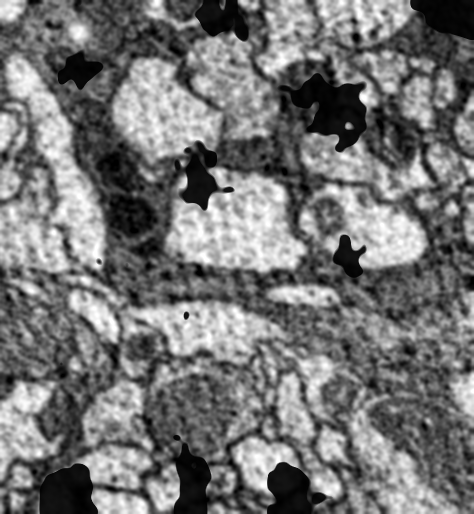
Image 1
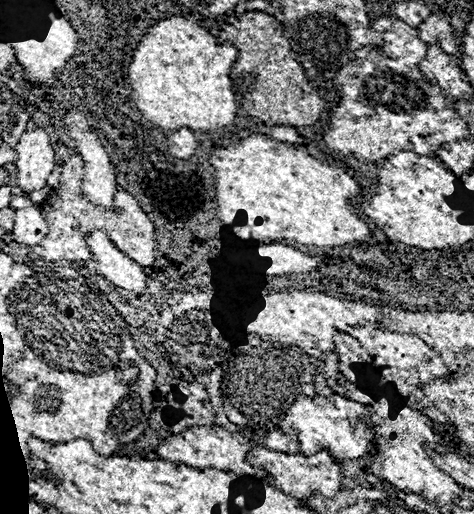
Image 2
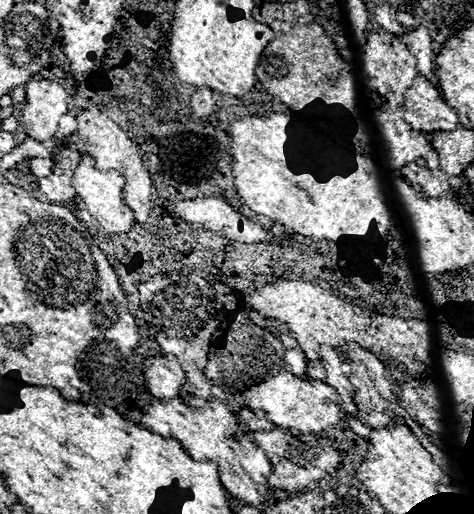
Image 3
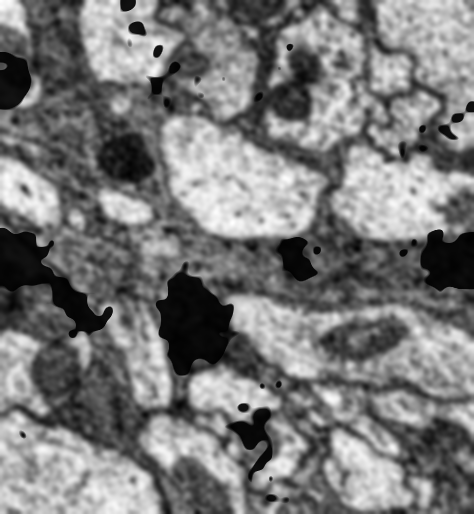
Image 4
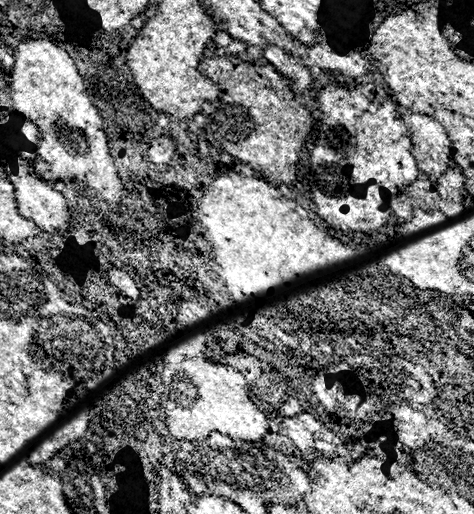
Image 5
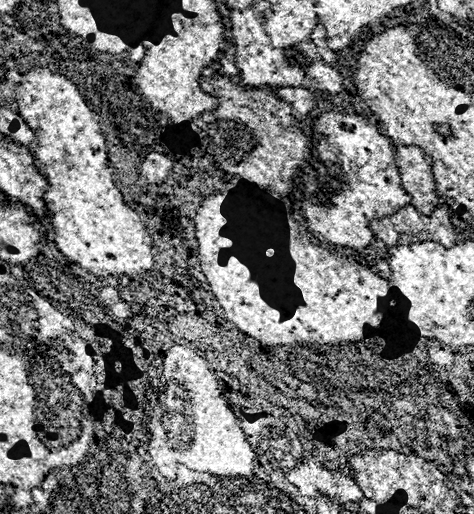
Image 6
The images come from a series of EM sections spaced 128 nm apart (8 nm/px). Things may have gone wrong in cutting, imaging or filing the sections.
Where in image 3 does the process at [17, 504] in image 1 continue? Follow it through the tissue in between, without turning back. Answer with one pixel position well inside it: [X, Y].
[0, 499]

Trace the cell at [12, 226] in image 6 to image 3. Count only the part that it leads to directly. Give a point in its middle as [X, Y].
[46, 102]

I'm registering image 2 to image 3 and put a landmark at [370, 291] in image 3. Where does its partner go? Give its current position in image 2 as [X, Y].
[374, 295]

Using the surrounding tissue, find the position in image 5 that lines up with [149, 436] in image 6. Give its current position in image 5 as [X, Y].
[150, 391]

